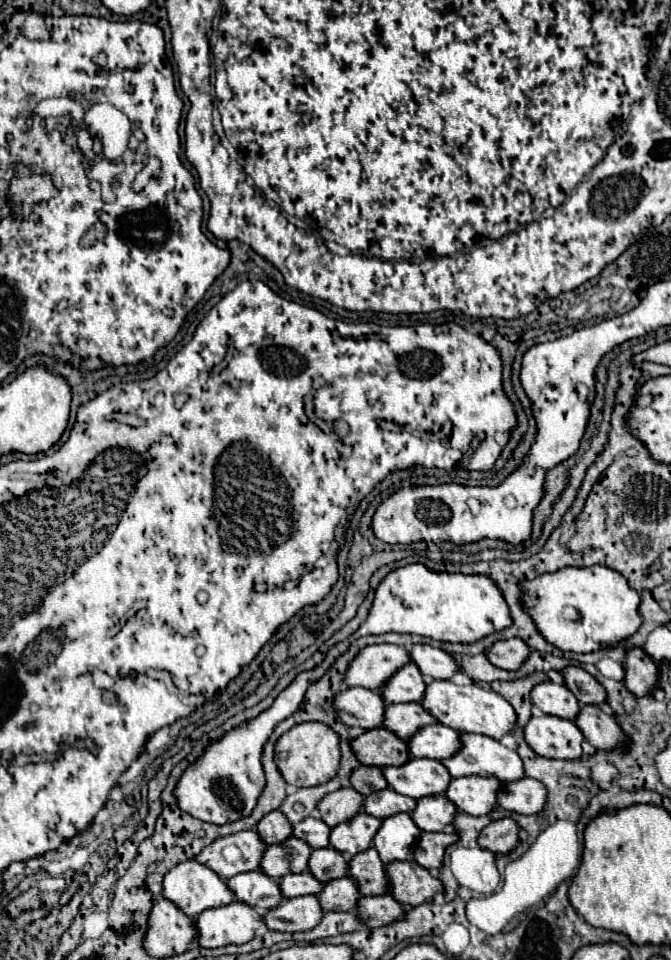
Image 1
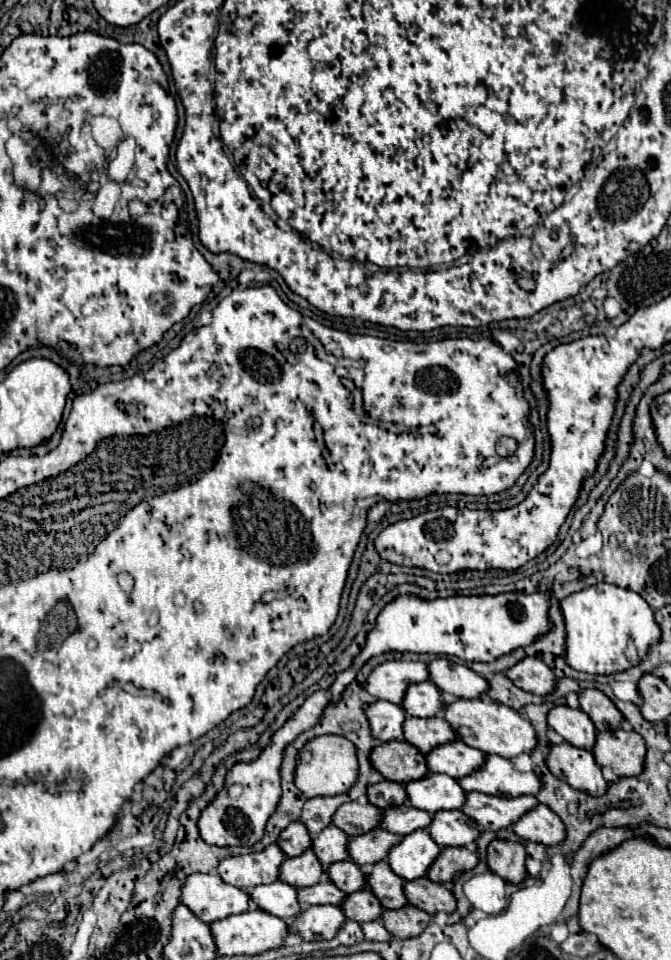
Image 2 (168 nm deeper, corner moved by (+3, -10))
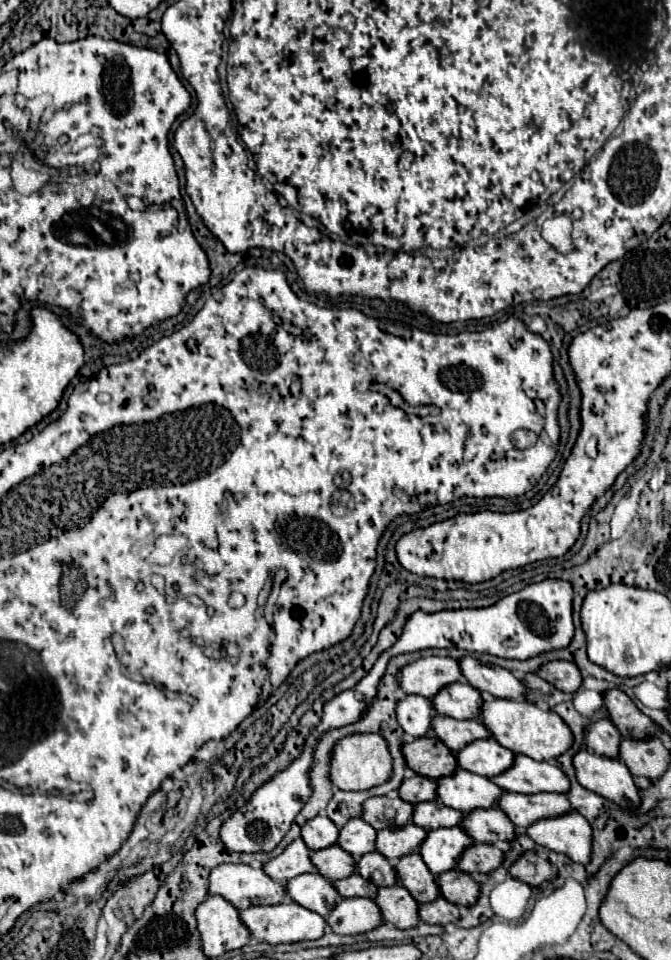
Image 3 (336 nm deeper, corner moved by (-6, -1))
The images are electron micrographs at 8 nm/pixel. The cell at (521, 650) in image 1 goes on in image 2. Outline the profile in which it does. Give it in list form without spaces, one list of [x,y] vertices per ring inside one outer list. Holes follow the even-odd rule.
[[[524,657],[518,665],[512,665],[504,671],[504,675],[520,689],[546,695],[554,689],[554,673],[548,665],[544,665],[538,657]]]

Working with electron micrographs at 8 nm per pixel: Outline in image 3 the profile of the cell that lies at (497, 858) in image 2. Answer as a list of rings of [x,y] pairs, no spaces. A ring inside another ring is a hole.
[[[525,852],[511,868],[509,874],[531,888],[539,888],[543,882],[551,882],[557,878],[557,870],[537,852]]]

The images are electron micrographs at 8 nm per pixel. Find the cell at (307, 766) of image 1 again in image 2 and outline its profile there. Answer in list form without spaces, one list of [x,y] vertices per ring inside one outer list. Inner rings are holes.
[[[322,735],[322,737],[314,737],[314,741],[308,741],[298,751],[294,785],[302,789],[302,795],[306,799],[318,797],[318,795],[340,795],[354,785],[356,775],[358,775],[358,761],[356,761],[354,745],[346,737]]]

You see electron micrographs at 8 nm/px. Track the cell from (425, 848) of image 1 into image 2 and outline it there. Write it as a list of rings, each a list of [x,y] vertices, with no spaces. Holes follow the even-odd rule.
[[[446,847],[430,865],[426,877],[434,883],[450,881],[456,873],[472,869],[476,863],[478,863],[476,853],[468,851],[466,847]]]

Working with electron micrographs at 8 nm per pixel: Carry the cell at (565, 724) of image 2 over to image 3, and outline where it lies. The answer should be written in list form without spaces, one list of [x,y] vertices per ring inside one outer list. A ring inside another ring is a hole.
[[[605,718],[589,726],[585,740],[587,740],[587,748],[593,750],[595,754],[607,756],[607,758],[619,758],[619,744],[623,736],[611,720]]]

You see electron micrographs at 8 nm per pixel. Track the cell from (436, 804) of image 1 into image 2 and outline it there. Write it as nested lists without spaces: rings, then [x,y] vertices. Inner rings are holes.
[[[462,811],[434,813],[426,831],[440,847],[464,847],[476,841],[480,835],[478,825],[472,819],[468,819]]]

